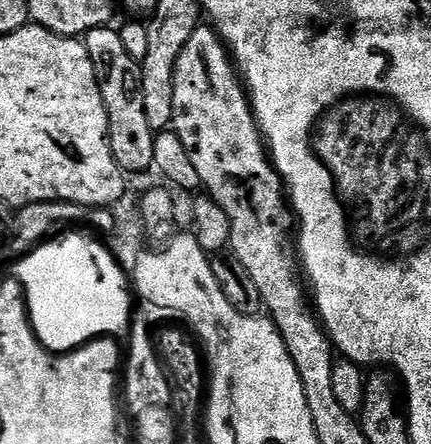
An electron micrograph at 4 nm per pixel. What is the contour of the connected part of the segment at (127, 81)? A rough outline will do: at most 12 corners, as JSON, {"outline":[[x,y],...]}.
{"outline":[[114,27],[89,29],[123,174],[149,170],[154,138],[144,115],[142,66]]}

